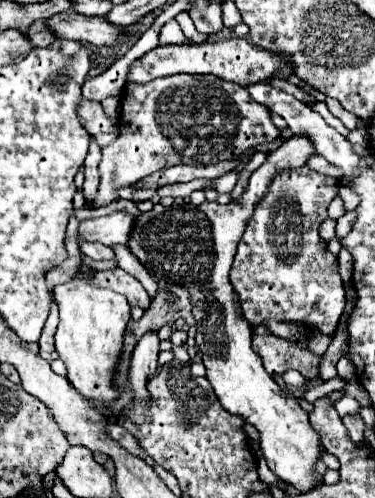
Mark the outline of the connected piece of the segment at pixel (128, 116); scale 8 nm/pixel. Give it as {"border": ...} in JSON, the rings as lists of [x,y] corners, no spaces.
{"border":[[[174,74],[156,78],[148,84],[130,84],[122,92],[122,112],[118,118],[120,134],[118,138],[102,148],[102,162],[100,162],[100,188],[94,200],[94,206],[108,206],[112,200],[118,198],[120,186],[132,186],[140,178],[164,170],[176,164],[190,164],[190,166],[208,166],[214,162],[230,160],[242,156],[246,150],[256,148],[264,142],[272,142],[280,136],[280,130],[270,120],[270,110],[260,106],[250,98],[244,86],[234,82],[218,80],[212,74]]]}

